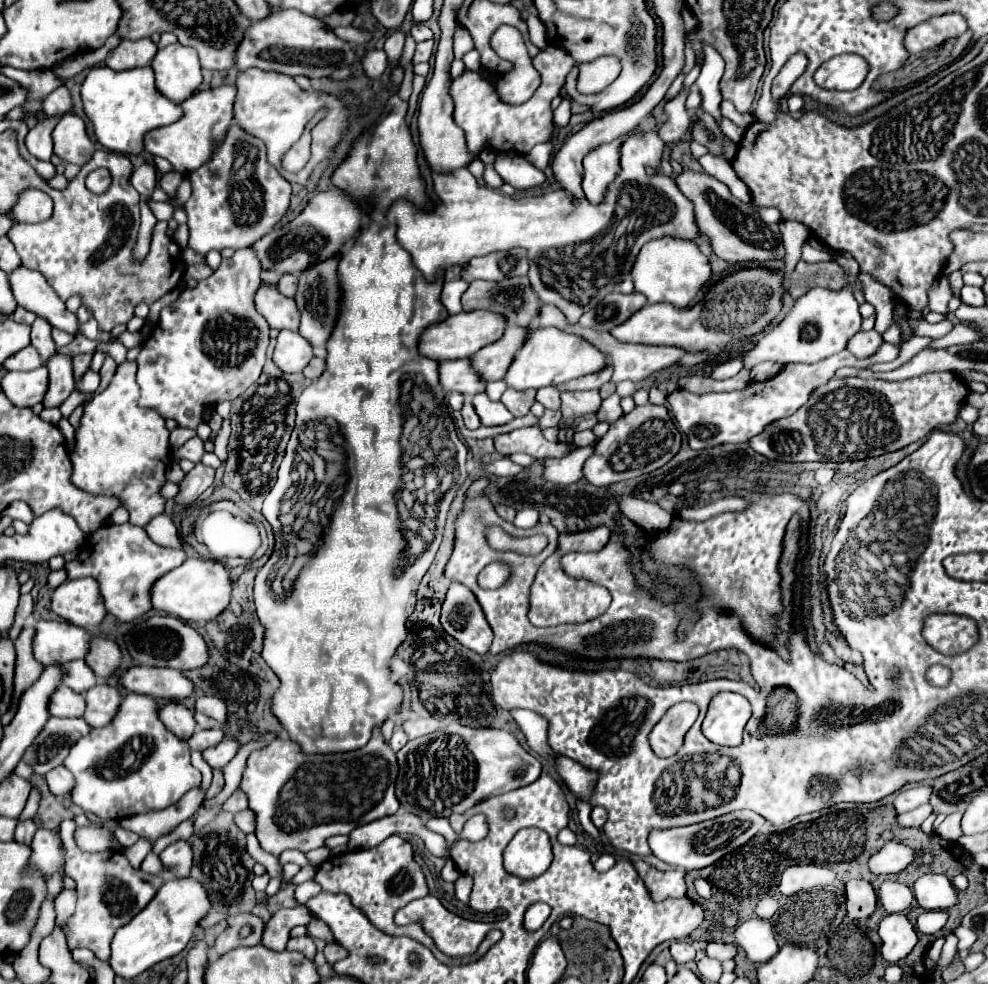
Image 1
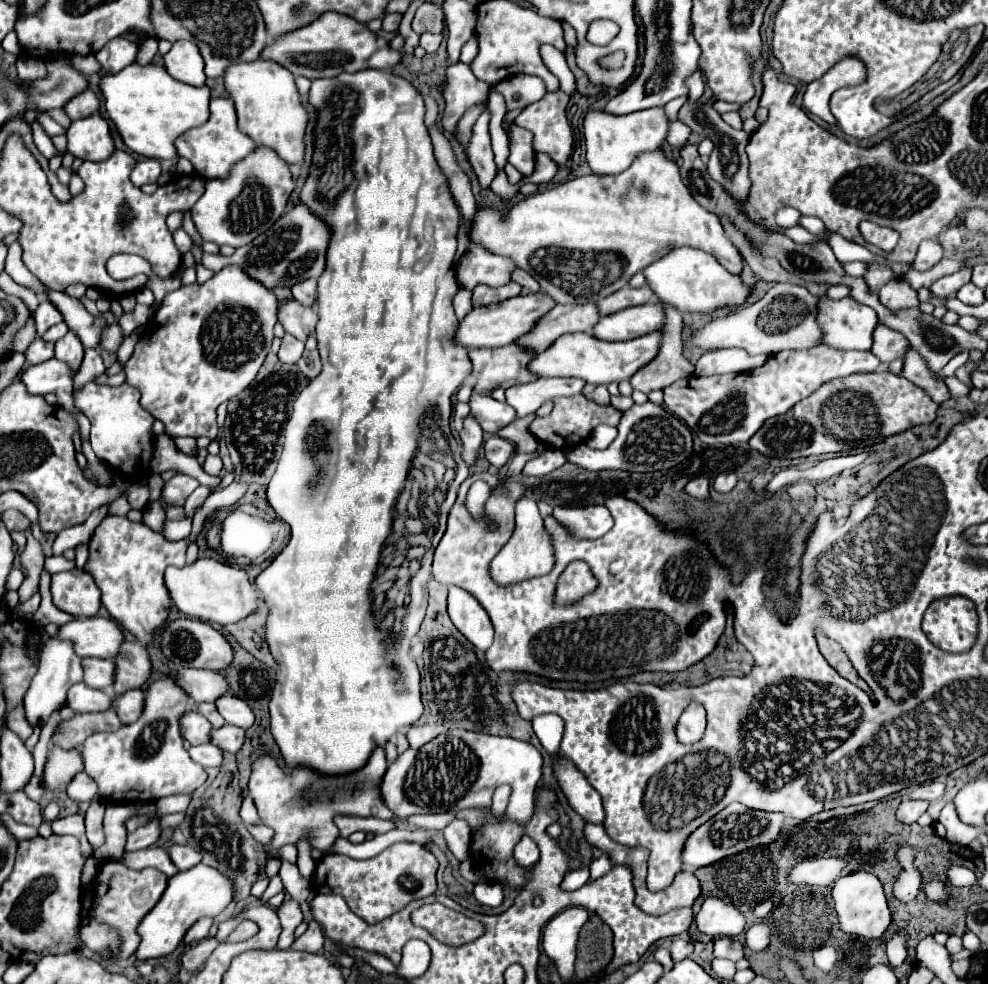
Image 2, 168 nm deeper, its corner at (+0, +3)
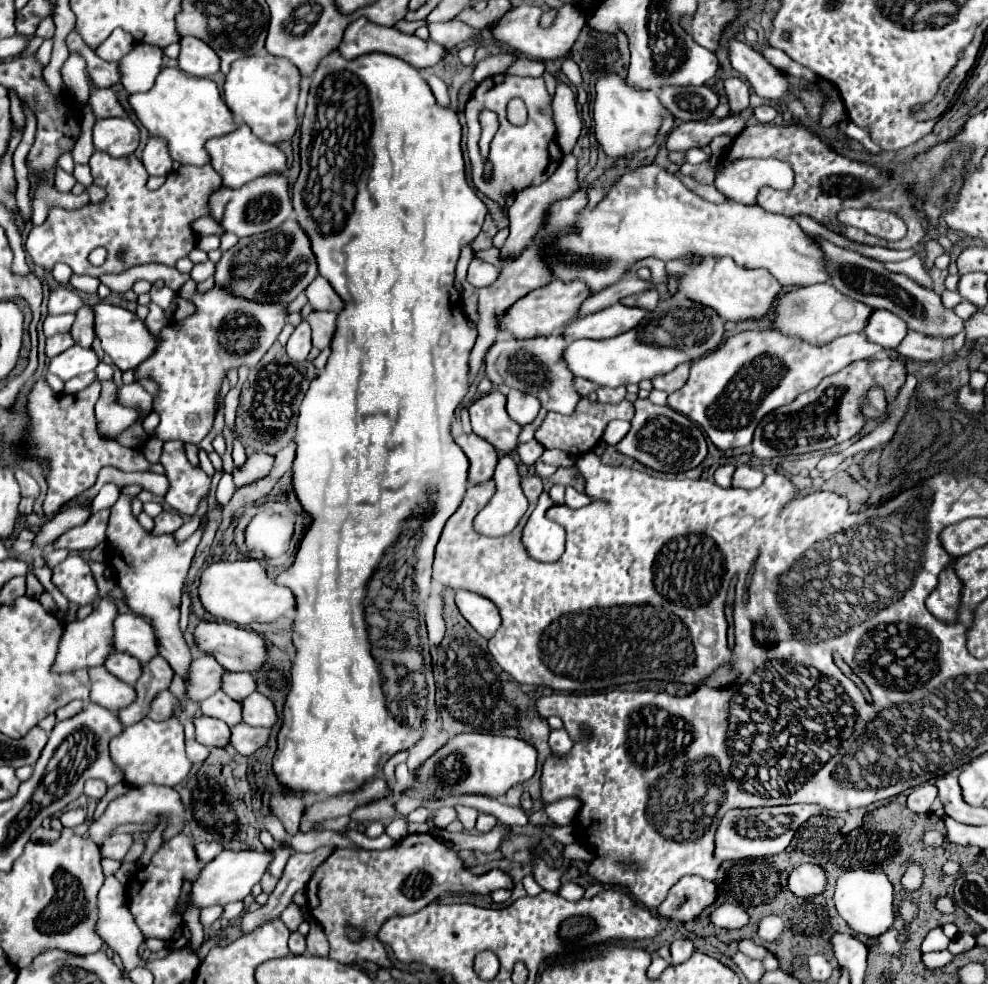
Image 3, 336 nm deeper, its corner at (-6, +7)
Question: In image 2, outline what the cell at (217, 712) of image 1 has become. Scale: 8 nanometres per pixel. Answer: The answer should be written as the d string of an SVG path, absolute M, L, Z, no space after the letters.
M225 694L223 698L217 700L217 708L219 708L219 714L225 718L227 724L233 724L233 726L247 730L255 722L255 714L249 708L249 704L237 696Z

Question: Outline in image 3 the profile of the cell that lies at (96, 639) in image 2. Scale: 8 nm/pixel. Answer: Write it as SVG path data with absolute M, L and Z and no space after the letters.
M119 614L113 620L113 650L125 652L141 662L157 654L151 624L137 614Z

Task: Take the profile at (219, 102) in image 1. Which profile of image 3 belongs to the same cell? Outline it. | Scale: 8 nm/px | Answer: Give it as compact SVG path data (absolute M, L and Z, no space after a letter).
M237 122L237 128L225 136L211 138L205 144L205 150L209 152L211 166L223 178L223 186L227 186L227 188L241 188L245 182L249 182L261 174L271 174L271 172L283 174L287 170L285 154L279 150L279 146L261 142L257 136L251 134L251 130L249 130L249 126L245 126L245 122Z

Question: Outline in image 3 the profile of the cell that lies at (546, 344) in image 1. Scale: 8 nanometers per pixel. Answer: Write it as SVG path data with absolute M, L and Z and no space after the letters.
M667 298L659 300L659 306L641 322L641 326L619 334L609 340L573 340L563 350L563 362L567 368L581 378L595 382L597 386L627 386L651 380L657 374L671 372L677 364L693 362L713 352L723 336L723 320L689 298Z

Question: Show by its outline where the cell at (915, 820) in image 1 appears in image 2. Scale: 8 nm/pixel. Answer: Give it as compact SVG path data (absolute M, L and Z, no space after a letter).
M903 798L903 802L899 804L899 810L897 810L897 820L903 822L903 824L913 824L917 822L917 818L927 810L927 800L909 800L909 798Z

